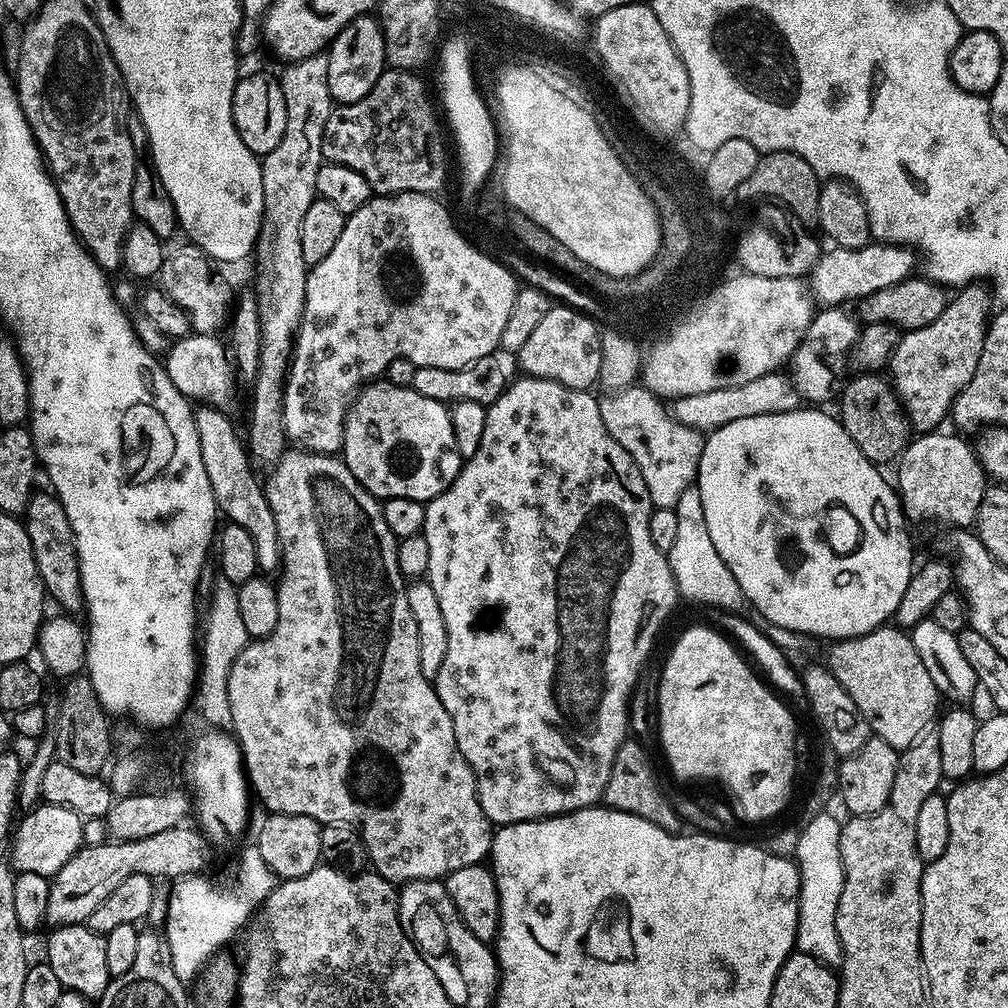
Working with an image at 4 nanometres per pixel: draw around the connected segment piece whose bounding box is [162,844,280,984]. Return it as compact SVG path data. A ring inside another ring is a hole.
M248 844L241 850L234 874L224 885L218 886L205 878L202 874L179 877L173 883L175 885L168 890L167 918L162 925L162 934L170 948L174 974L185 984L193 983L204 965L223 949L221 947L230 941L235 933L237 935L247 925L253 913L264 904L280 881L266 866L266 862L262 860L262 852L254 844Z

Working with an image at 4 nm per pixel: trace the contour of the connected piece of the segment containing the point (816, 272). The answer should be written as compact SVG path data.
M869 242L861 248L837 248L821 251L820 260L810 273L810 295L820 306L848 306L886 286L909 279L917 271L918 256L913 249L899 244Z

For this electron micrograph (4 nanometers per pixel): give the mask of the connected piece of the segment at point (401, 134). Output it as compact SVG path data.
M388 68L378 78L378 82L374 82L366 98L358 98L358 102L353 104L336 104L326 122L326 130L322 130L322 154L325 161L358 170L358 174L370 182L373 193L381 196L396 196L400 192L440 194L448 180L448 152L444 149L446 132L437 105L432 105L428 88L418 77L416 72Z

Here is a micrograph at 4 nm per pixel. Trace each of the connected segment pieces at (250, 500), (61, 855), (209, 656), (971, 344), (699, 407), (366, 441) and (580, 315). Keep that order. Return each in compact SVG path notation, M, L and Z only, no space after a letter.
M200 406L195 409L194 426L198 430L198 450L202 450L202 466L206 470L206 478L210 478L210 490L214 490L219 515L225 521L242 526L242 530L250 534L258 554L260 572L276 574L282 565L274 510L270 510L270 502L264 493L264 484L261 479L259 481L256 478L257 473L248 459L245 441L241 433L239 436L235 426L228 421L228 415L223 408Z
M40 802L31 810L23 813L24 821L14 830L14 839L11 841L12 857L10 863L17 873L40 874L53 877L74 858L74 854L85 843L83 840L84 820L77 812L66 806L54 806Z
M217 575L215 579L212 584L212 601L208 604L208 617L205 620L203 617L202 639L198 644L198 683L194 693L194 708L200 711L201 718L208 723L205 725L228 726L232 723L228 697L230 666L234 666L234 658L242 654L250 637L246 626L242 623L236 593L237 585L221 575Z
M977 282L959 289L949 299L946 310L942 310L942 314L938 314L930 326L901 335L886 365L886 372L904 405L909 425L917 433L939 429L943 425L940 423L949 419L952 403L968 385L970 378L974 378L974 370L978 370L978 358L982 358L984 335L988 332L993 312L994 297L991 291L983 283Z
M779 371L767 372L762 378L754 378L754 382L742 382L742 386L710 390L706 394L677 396L671 401L670 412L678 423L699 429L704 434L711 432L714 428L726 426L726 422L734 422L738 418L758 414L793 412L796 408L801 407L801 396L789 377L780 375L784 374Z
M369 382L356 393L344 419L342 459L350 474L372 496L377 498L414 498L433 500L446 490L460 473L462 458L454 442L454 426L450 426L449 405L434 402L418 394L411 386L387 382Z
M554 306L538 322L530 338L515 353L514 360L525 376L553 380L567 388L591 389L599 381L602 366L601 329L596 329L593 317L569 306Z

